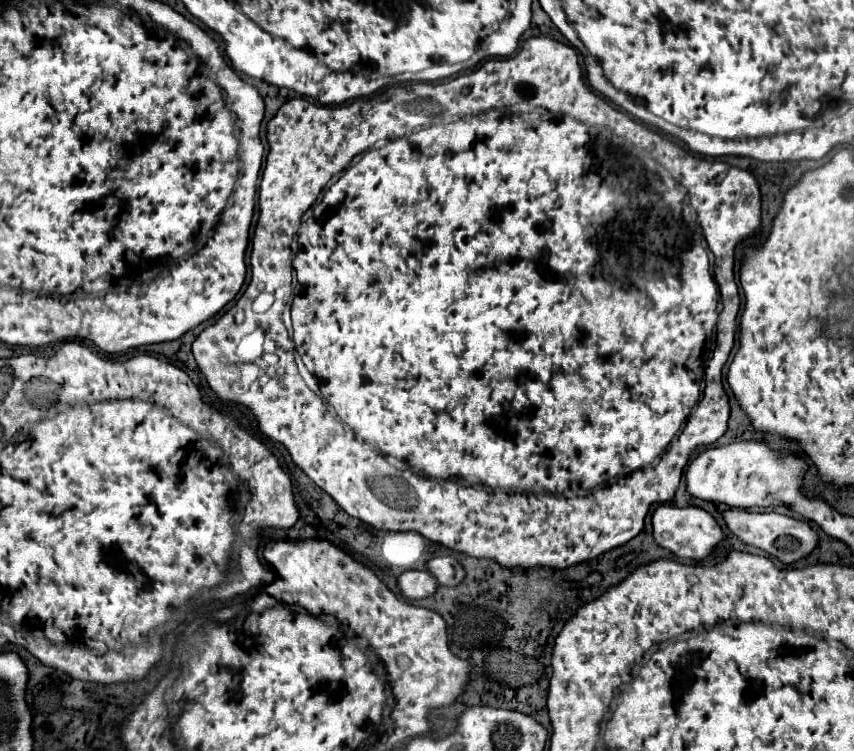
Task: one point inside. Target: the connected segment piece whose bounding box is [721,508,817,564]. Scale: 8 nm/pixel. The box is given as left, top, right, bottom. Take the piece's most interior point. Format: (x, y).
(787, 539)

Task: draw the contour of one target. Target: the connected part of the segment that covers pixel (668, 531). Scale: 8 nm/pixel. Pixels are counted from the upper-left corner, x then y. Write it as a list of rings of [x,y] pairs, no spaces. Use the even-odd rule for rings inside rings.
[[[661,504],[655,510],[651,522],[653,522],[655,542],[659,546],[671,550],[679,558],[695,558],[695,560],[701,560],[701,558],[705,558],[713,550],[713,546],[723,536],[723,532],[721,532],[719,524],[715,522],[715,518],[709,512],[705,512],[703,508],[697,508],[697,506],[677,508],[677,506],[671,506],[671,504]]]

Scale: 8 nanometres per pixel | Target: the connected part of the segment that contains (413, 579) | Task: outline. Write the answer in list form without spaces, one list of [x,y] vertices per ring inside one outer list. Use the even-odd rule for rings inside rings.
[[[409,570],[399,576],[399,588],[405,598],[419,600],[419,598],[433,596],[433,592],[437,592],[439,584],[437,584],[435,576],[429,574],[427,570]]]

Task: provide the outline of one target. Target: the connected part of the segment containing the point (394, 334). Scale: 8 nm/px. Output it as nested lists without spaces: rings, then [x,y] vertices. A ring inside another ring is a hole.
[[[537,36],[537,38],[529,38],[529,40],[525,40],[525,42],[523,42],[523,46],[521,46],[521,48],[519,48],[519,50],[517,50],[517,54],[513,54],[513,56],[509,56],[509,58],[493,58],[493,60],[487,60],[487,62],[485,62],[485,64],[483,64],[483,66],[481,66],[481,68],[479,68],[479,70],[475,70],[475,72],[469,72],[469,74],[463,74],[463,76],[459,76],[459,78],[453,78],[453,80],[449,80],[449,82],[443,82],[443,84],[421,84],[421,82],[417,82],[417,84],[405,84],[405,86],[393,86],[393,88],[387,88],[387,90],[383,90],[383,92],[379,92],[379,94],[375,94],[375,96],[369,96],[369,98],[361,98],[361,100],[353,100],[353,102],[351,102],[351,104],[341,104],[341,106],[321,106],[321,104],[319,104],[319,106],[317,106],[317,102],[311,102],[311,100],[305,100],[305,98],[293,98],[293,100],[289,100],[289,102],[285,102],[285,104],[283,104],[283,106],[281,106],[281,108],[279,108],[279,110],[277,110],[277,114],[275,114],[275,116],[273,116],[273,118],[271,118],[271,120],[269,120],[269,122],[267,122],[267,142],[269,142],[269,154],[267,154],[267,168],[265,168],[265,172],[263,172],[263,173],[262,173],[262,176],[261,176],[261,181],[260,181],[260,184],[259,184],[259,189],[258,189],[258,195],[259,195],[259,196],[258,196],[258,207],[259,207],[259,213],[260,213],[260,214],[259,214],[259,220],[257,220],[257,228],[255,228],[255,232],[253,232],[253,250],[251,250],[251,282],[249,282],[249,286],[247,286],[247,290],[245,290],[245,294],[243,294],[243,296],[241,296],[241,298],[239,298],[239,300],[237,300],[237,304],[235,304],[235,308],[231,308],[231,310],[227,310],[227,312],[225,312],[225,314],[223,314],[223,316],[221,316],[221,318],[219,318],[219,320],[217,320],[217,322],[215,322],[215,324],[211,324],[211,326],[207,326],[207,328],[205,328],[205,330],[203,330],[203,332],[201,332],[201,334],[199,334],[199,336],[197,336],[197,338],[195,338],[195,342],[193,342],[193,356],[195,356],[195,360],[197,360],[197,366],[199,366],[199,370],[201,370],[201,372],[203,372],[203,374],[205,374],[205,378],[207,378],[207,382],[209,382],[209,386],[211,386],[211,390],[213,390],[213,392],[215,392],[215,394],[217,394],[217,398],[219,398],[219,400],[227,400],[227,402],[235,402],[235,404],[243,404],[243,406],[247,406],[247,408],[249,408],[249,410],[251,410],[251,412],[253,412],[253,416],[255,416],[255,420],[257,420],[257,424],[259,424],[259,430],[261,430],[261,432],[262,432],[262,433],[263,433],[263,434],[265,434],[265,436],[269,436],[269,438],[271,438],[271,440],[277,440],[277,442],[281,442],[281,444],[283,444],[283,446],[285,446],[285,448],[287,448],[287,450],[289,450],[289,454],[291,454],[291,458],[293,458],[293,462],[295,462],[295,464],[297,464],[297,466],[299,466],[299,468],[301,468],[301,470],[303,470],[303,472],[305,472],[305,474],[307,474],[307,476],[309,476],[309,478],[311,478],[311,480],[313,480],[313,482],[315,482],[315,484],[317,484],[317,486],[319,486],[319,488],[323,488],[323,490],[325,490],[325,492],[329,492],[329,496],[331,496],[331,498],[333,498],[333,500],[335,500],[335,502],[337,502],[337,504],[339,504],[339,506],[341,506],[341,508],[343,508],[343,510],[345,510],[345,512],[347,512],[347,514],[349,514],[349,515],[350,515],[350,516],[355,516],[355,518],[359,518],[359,520],[363,520],[363,522],[367,522],[367,524],[369,524],[369,526],[373,526],[373,528],[377,528],[377,530],[391,530],[391,526],[393,526],[393,532],[419,532],[419,534],[421,534],[421,536],[425,536],[425,538],[427,538],[427,540],[430,540],[430,541],[431,541],[431,542],[436,542],[436,543],[439,543],[439,544],[440,544],[440,545],[443,545],[443,546],[445,546],[445,547],[447,547],[447,548],[449,548],[449,550],[457,550],[457,552],[463,552],[463,554],[467,554],[467,556],[473,556],[473,558],[489,558],[489,560],[495,560],[495,562],[497,562],[497,564],[499,564],[499,566],[505,566],[505,568],[533,568],[533,566],[547,566],[547,568],[553,568],[553,570],[565,570],[565,568],[569,568],[569,566],[577,566],[577,564],[581,564],[581,562],[589,562],[589,560],[593,560],[593,558],[597,558],[597,556],[601,556],[601,554],[605,554],[605,552],[609,552],[609,550],[613,550],[613,548],[617,548],[617,546],[621,546],[621,544],[625,544],[625,542],[629,542],[629,540],[631,540],[631,538],[633,538],[633,536],[637,536],[637,534],[639,534],[639,532],[641,532],[641,530],[643,530],[643,520],[645,520],[645,516],[647,516],[647,512],[649,512],[649,508],[651,508],[651,504],[655,504],[655,502],[669,502],[669,500],[673,500],[673,496],[675,496],[675,492],[677,492],[677,488],[679,488],[679,482],[681,482],[681,476],[683,476],[683,468],[685,468],[685,466],[687,466],[687,460],[689,460],[689,456],[691,456],[691,454],[693,454],[693,450],[697,450],[697,448],[701,448],[701,446],[711,446],[711,444],[715,444],[715,442],[717,442],[717,440],[719,440],[719,438],[721,438],[721,436],[723,436],[723,434],[725,434],[725,430],[727,430],[727,420],[729,420],[729,400],[727,400],[727,394],[725,394],[725,390],[723,390],[723,382],[721,382],[721,380],[723,380],[723,366],[725,366],[725,362],[727,362],[727,358],[729,358],[729,352],[731,352],[731,348],[733,348],[733,346],[734,346],[734,338],[736,338],[736,335],[737,335],[737,330],[738,330],[738,325],[737,325],[737,321],[736,321],[736,318],[737,318],[737,312],[739,312],[739,304],[741,304],[741,300],[739,300],[739,288],[737,288],[737,284],[735,284],[735,272],[734,272],[734,269],[733,269],[733,268],[734,268],[734,266],[735,266],[735,246],[737,246],[737,244],[739,244],[739,242],[741,242],[741,240],[743,240],[743,238],[747,238],[747,236],[751,236],[751,234],[753,234],[753,232],[757,232],[757,230],[759,230],[759,226],[761,226],[761,194],[759,194],[759,184],[757,184],[757,180],[755,180],[755,178],[753,178],[753,176],[751,176],[751,174],[749,174],[749,172],[747,172],[747,170],[741,170],[741,168],[735,168],[735,166],[729,166],[729,164],[725,164],[725,162],[717,162],[717,160],[705,160],[705,158],[699,158],[699,156],[695,156],[695,154],[691,154],[691,152],[687,152],[687,150],[685,150],[685,148],[683,148],[683,146],[679,146],[679,144],[675,144],[675,142],[671,142],[671,140],[669,140],[669,138],[665,138],[665,136],[664,136],[664,135],[662,135],[662,134],[660,134],[660,133],[659,133],[659,132],[655,132],[655,130],[651,130],[651,128],[647,128],[647,126],[643,126],[643,124],[639,124],[639,122],[635,122],[635,120],[631,120],[631,118],[629,118],[629,116],[627,116],[627,114],[623,114],[623,112],[619,112],[619,110],[615,110],[615,108],[611,108],[611,106],[609,106],[609,104],[607,104],[607,102],[605,102],[605,100],[603,100],[603,98],[601,98],[601,96],[597,96],[597,94],[593,94],[593,90],[591,90],[591,88],[589,88],[589,86],[587,86],[587,84],[585,84],[585,82],[583,82],[583,74],[581,74],[581,68],[579,68],[579,62],[577,62],[577,52],[575,52],[575,50],[573,50],[573,48],[571,48],[571,46],[567,46],[567,44],[561,44],[561,42],[557,42],[557,40],[553,40],[553,38],[547,38],[547,36]],[[529,108],[531,108],[531,109],[532,109],[532,108],[533,108],[533,109],[534,109],[534,110],[535,110],[535,111],[539,111],[539,112],[541,112],[541,113],[547,113],[547,114],[539,114],[539,112],[531,112],[531,114],[528,114],[528,109],[529,109]],[[335,174],[339,174],[339,178],[335,178],[335,182],[333,182],[333,184],[331,184],[331,186],[329,186],[329,180],[331,180],[331,178],[333,178],[333,176],[335,176]],[[293,274],[295,274],[295,275],[296,275],[296,278],[297,278],[297,282],[299,282],[299,286],[301,286],[301,292],[299,292],[299,296],[292,296],[292,295],[293,295],[293,279],[296,279],[296,278],[295,278],[295,277],[294,277],[294,276],[293,276]],[[261,292],[271,292],[271,294],[273,294],[273,296],[275,296],[275,302],[273,302],[273,306],[271,306],[271,307],[270,307],[270,308],[269,308],[269,310],[268,310],[268,311],[266,311],[266,312],[265,312],[265,313],[261,313],[261,314],[260,314],[260,316],[259,316],[259,314],[253,314],[253,312],[251,312],[251,304],[253,304],[253,300],[255,300],[255,298],[257,298],[257,296],[259,296],[259,294],[261,294]],[[719,298],[721,298],[721,299],[722,299],[722,303],[723,303],[723,310],[722,310],[722,311],[721,311],[721,312],[720,312],[720,314],[719,314],[719,313],[718,313],[718,311],[717,311],[717,304],[718,304],[718,302],[719,302]],[[237,312],[243,312],[243,322],[237,322],[237,318],[235,318],[235,316],[237,316]],[[715,324],[717,324],[717,325],[716,325],[716,330],[717,330],[717,331],[716,331],[716,332],[717,332],[717,333],[716,333],[716,334],[717,334],[717,335],[715,335],[715,342],[716,342],[716,346],[715,346],[715,349],[714,349],[714,350],[713,350],[713,358],[711,358],[711,359],[710,359],[710,360],[709,360],[709,361],[708,361],[708,362],[707,362],[707,364],[706,364],[706,367],[705,367],[705,375],[704,375],[704,381],[705,381],[705,382],[704,382],[704,385],[705,385],[705,387],[704,387],[704,389],[703,389],[703,398],[701,398],[701,402],[699,402],[699,404],[697,404],[697,400],[699,400],[699,382],[701,382],[701,380],[703,380],[703,352],[705,352],[705,344],[707,344],[707,342],[709,342],[709,338],[711,338],[711,334],[713,334],[713,328],[715,328]],[[257,328],[261,328],[261,330],[263,330],[263,334],[265,334],[265,336],[263,336],[263,356],[261,356],[261,360],[259,360],[259,362],[253,362],[253,364],[241,364],[241,362],[239,362],[239,360],[237,360],[237,354],[235,354],[235,352],[237,352],[237,346],[238,346],[238,344],[239,344],[239,340],[240,340],[240,342],[241,342],[241,340],[243,340],[243,338],[245,338],[245,336],[249,336],[249,334],[251,334],[251,332],[255,332],[255,330],[257,330]],[[685,420],[687,420],[687,424],[685,424],[685,428],[683,428],[683,432],[681,432],[681,434],[679,434],[679,436],[677,436],[677,438],[675,438],[675,440],[673,440],[673,436],[675,436],[675,434],[677,434],[677,432],[679,432],[679,428],[681,428],[681,424],[683,424],[683,422],[685,422]]]

